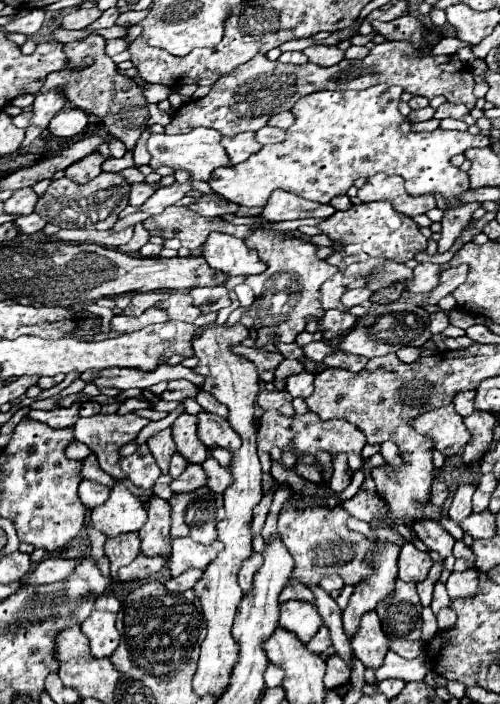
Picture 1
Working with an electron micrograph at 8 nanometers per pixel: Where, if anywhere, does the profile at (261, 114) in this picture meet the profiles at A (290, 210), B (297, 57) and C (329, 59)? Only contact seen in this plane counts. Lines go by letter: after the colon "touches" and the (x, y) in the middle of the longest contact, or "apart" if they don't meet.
A: apart
B: touches (292, 63)
C: touches (326, 66)

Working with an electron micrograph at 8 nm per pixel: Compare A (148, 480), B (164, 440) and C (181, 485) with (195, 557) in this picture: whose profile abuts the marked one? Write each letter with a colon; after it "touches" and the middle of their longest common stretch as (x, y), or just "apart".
A: apart
B: apart
C: apart

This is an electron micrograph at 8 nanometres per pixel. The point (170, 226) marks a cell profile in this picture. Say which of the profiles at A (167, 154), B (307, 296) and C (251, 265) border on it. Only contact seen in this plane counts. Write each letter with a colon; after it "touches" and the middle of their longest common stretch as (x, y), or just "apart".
A: apart
B: touches (251, 234)
C: touches (224, 233)

